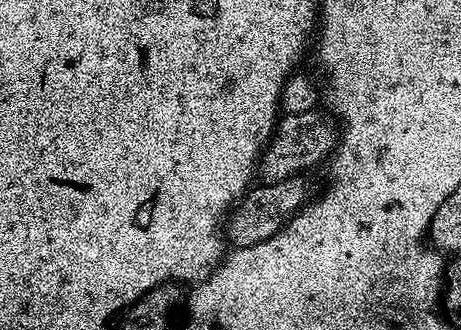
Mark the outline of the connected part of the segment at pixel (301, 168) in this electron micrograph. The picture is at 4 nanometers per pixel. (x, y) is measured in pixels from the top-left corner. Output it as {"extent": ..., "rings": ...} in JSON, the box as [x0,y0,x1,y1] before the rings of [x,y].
{"extent":[257,110,337,184],"rings":[[[319,110],[307,113],[289,113],[280,115],[275,130],[268,140],[266,148],[262,149],[261,155],[257,161],[257,176],[264,184],[272,184],[273,182],[281,182],[290,176],[298,176],[307,174],[310,168],[315,168],[319,163],[326,161],[331,153],[335,151],[337,143],[337,124],[330,115],[322,114]]]}

